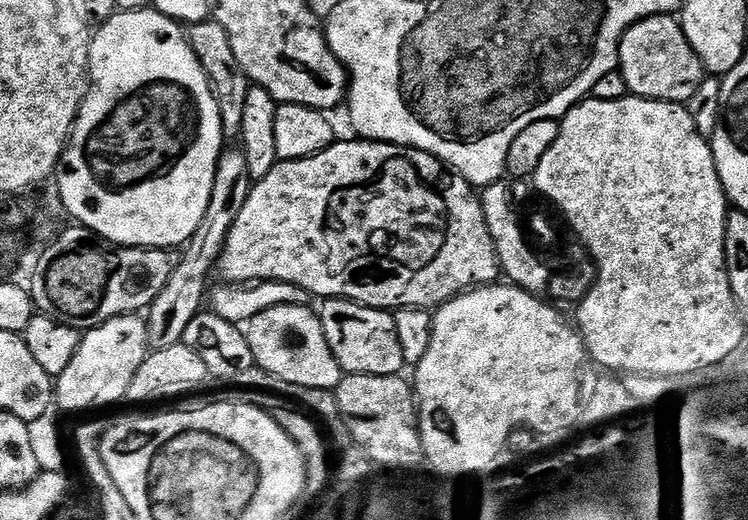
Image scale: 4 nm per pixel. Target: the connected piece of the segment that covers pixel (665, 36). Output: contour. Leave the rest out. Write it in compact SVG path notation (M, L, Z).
M675 15L651 16L626 30L620 43L618 70L626 78L629 93L647 100L687 105L694 90L702 86L706 73L698 54L690 46L684 28Z

